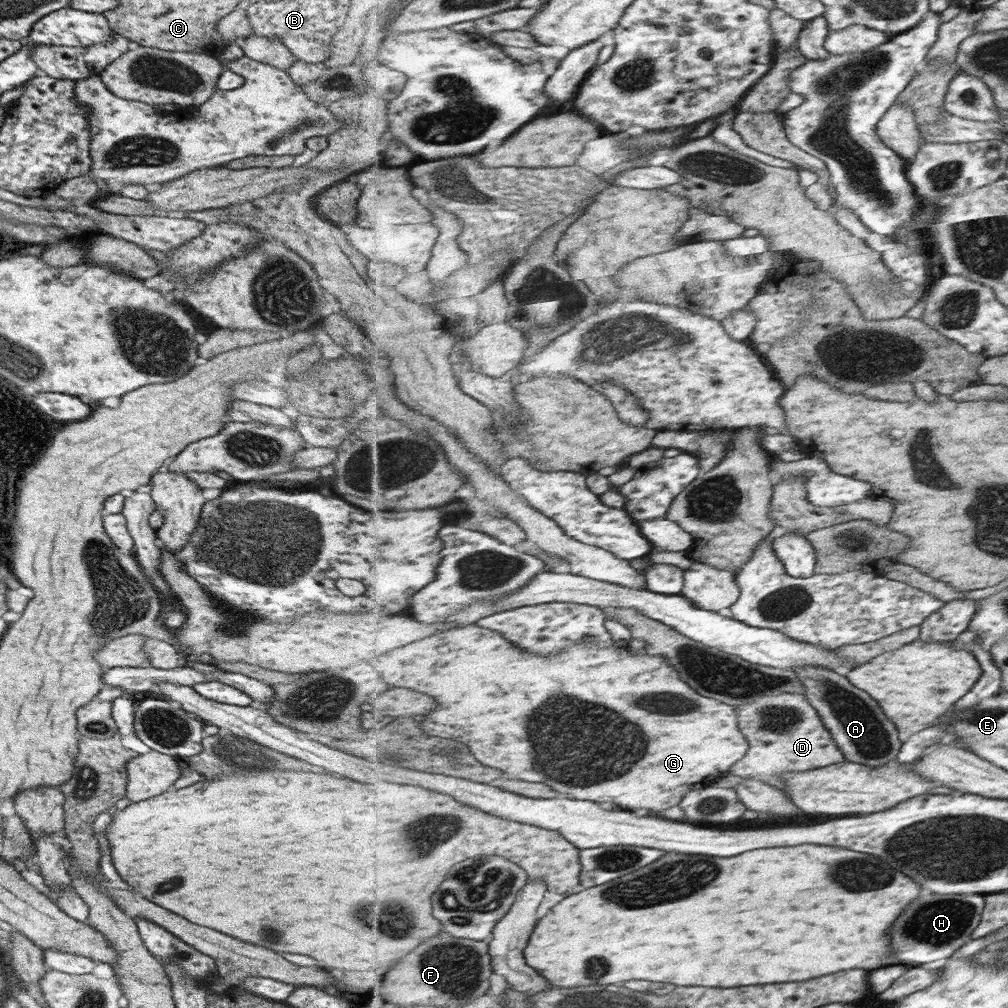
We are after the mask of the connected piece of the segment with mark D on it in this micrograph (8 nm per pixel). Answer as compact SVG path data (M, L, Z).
M801 693L775 696L751 696L747 704L736 706L740 728L750 742L747 755L731 768L730 774L765 782L787 792L781 775L791 772L815 771L845 761L833 733L826 727L818 709Z

